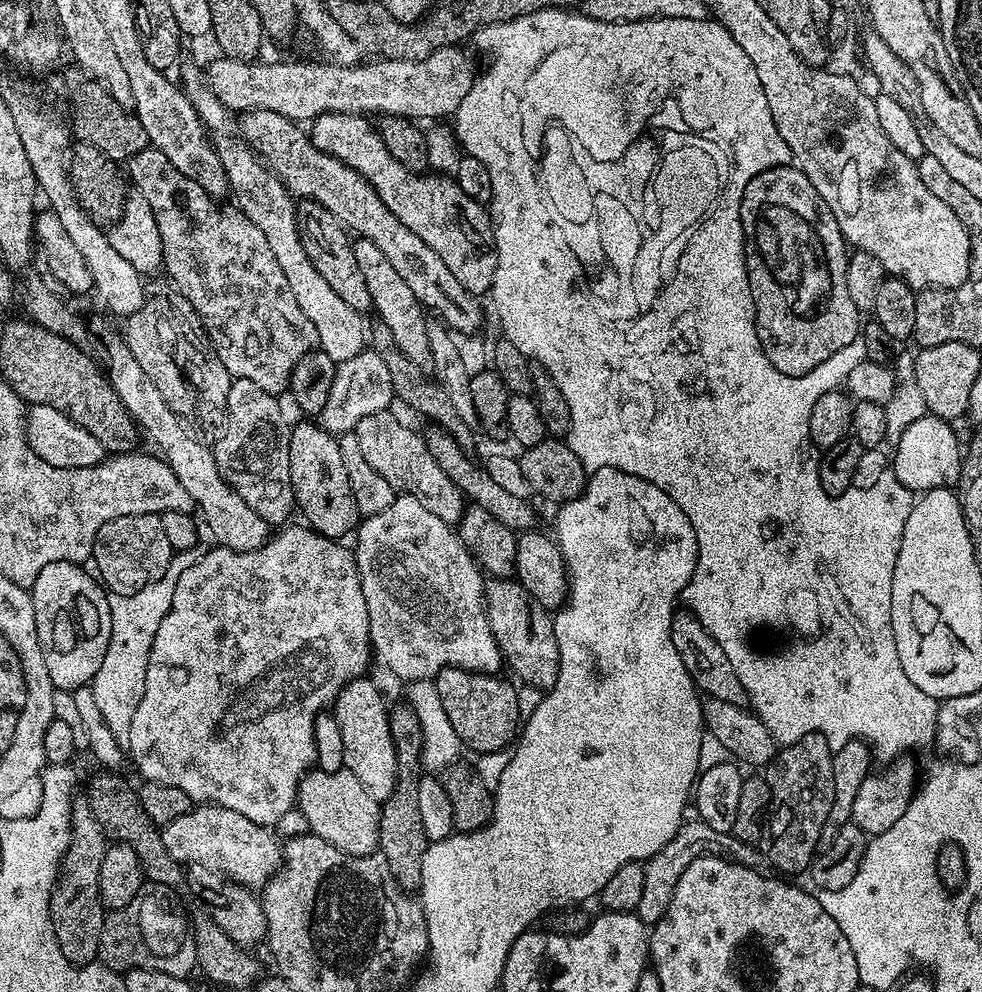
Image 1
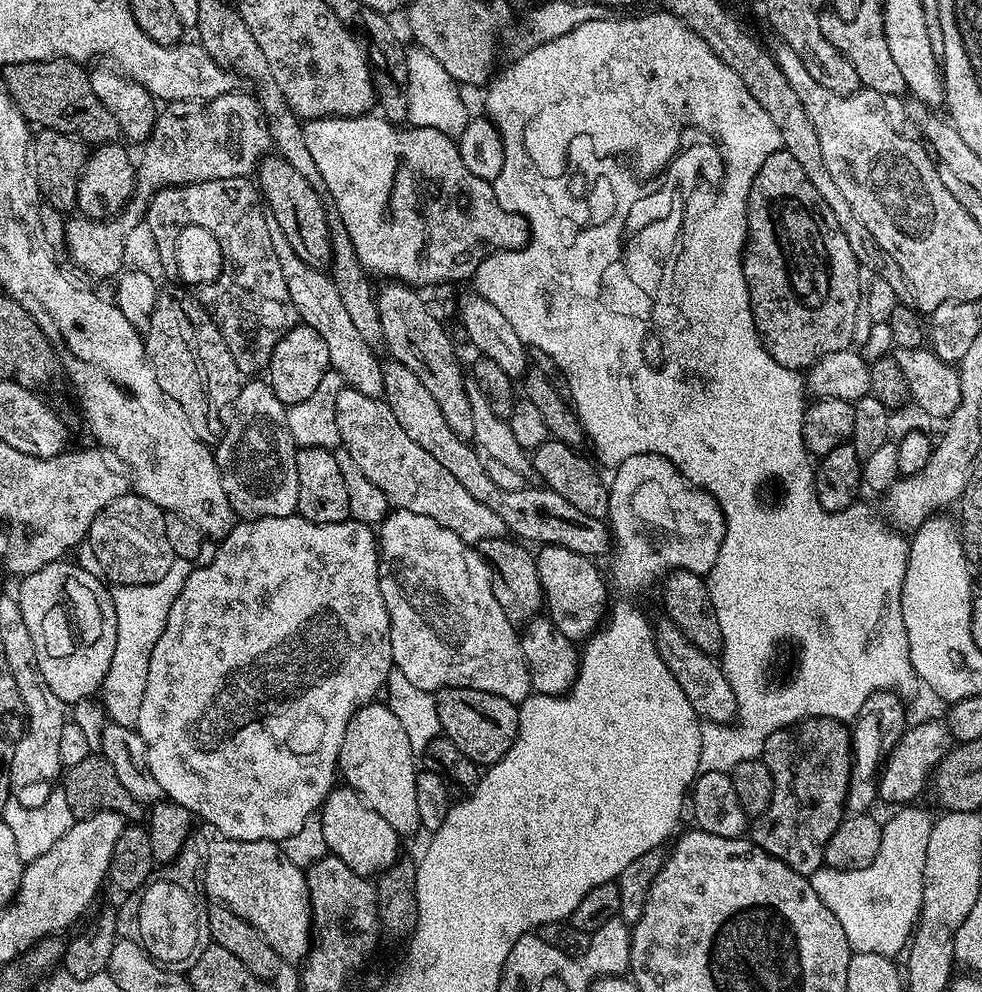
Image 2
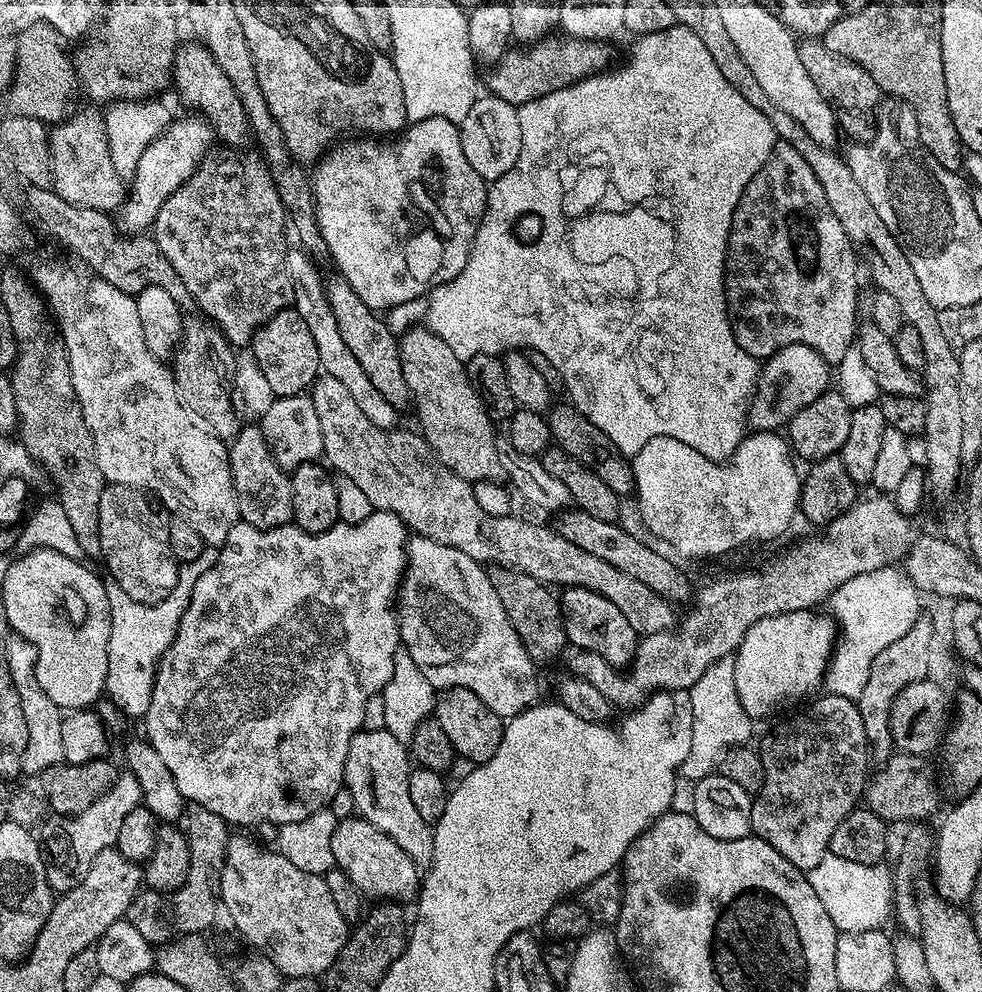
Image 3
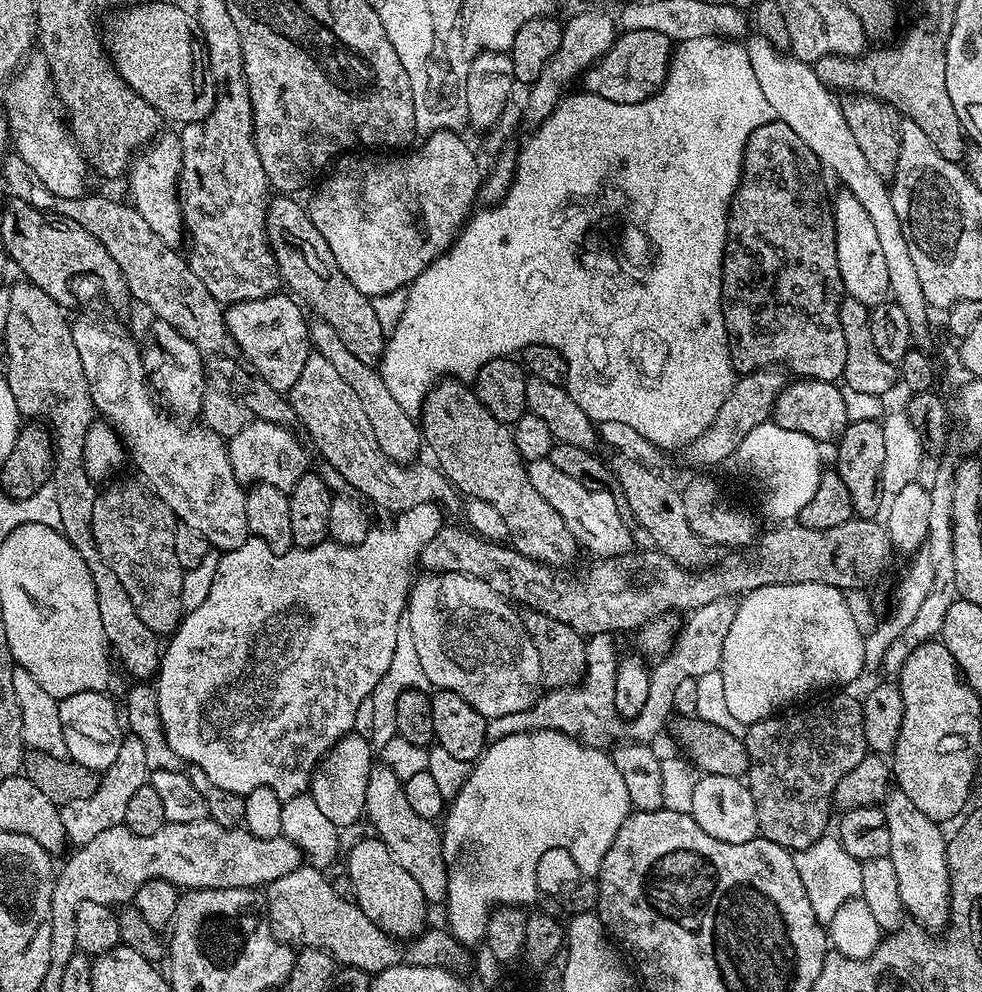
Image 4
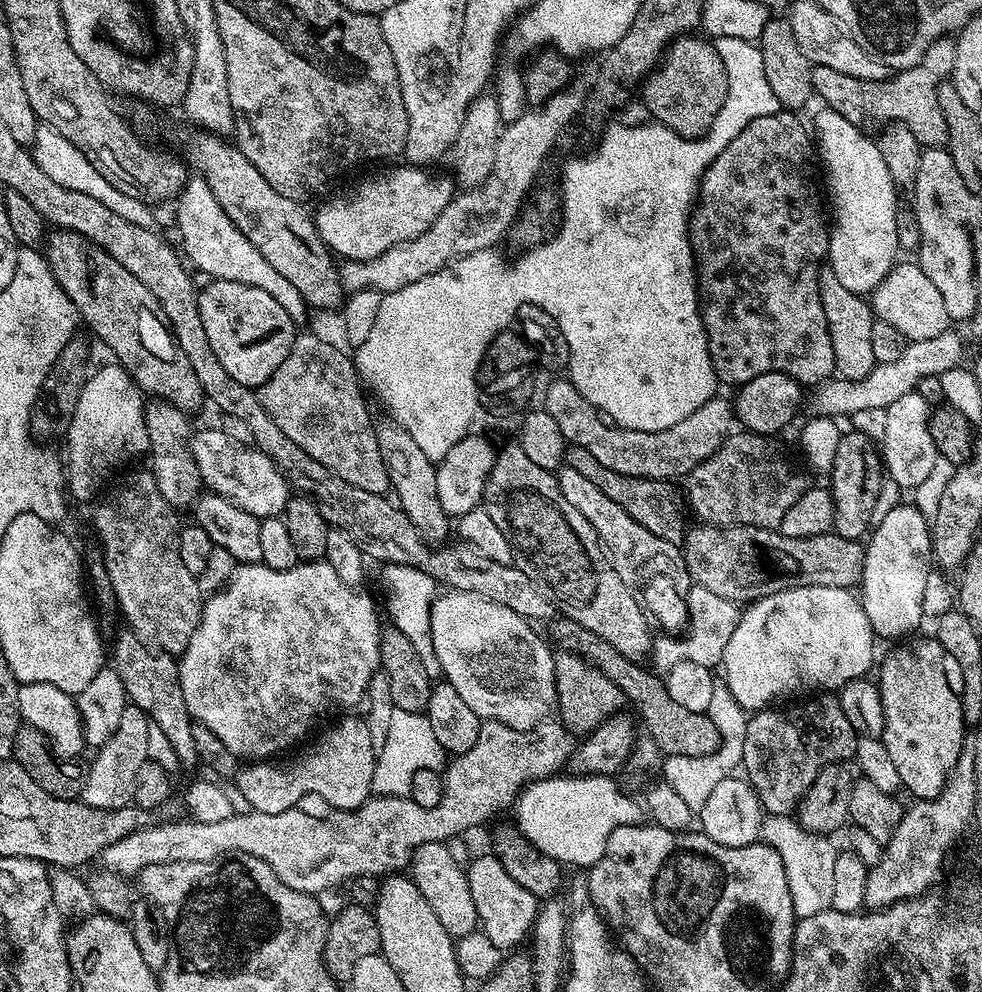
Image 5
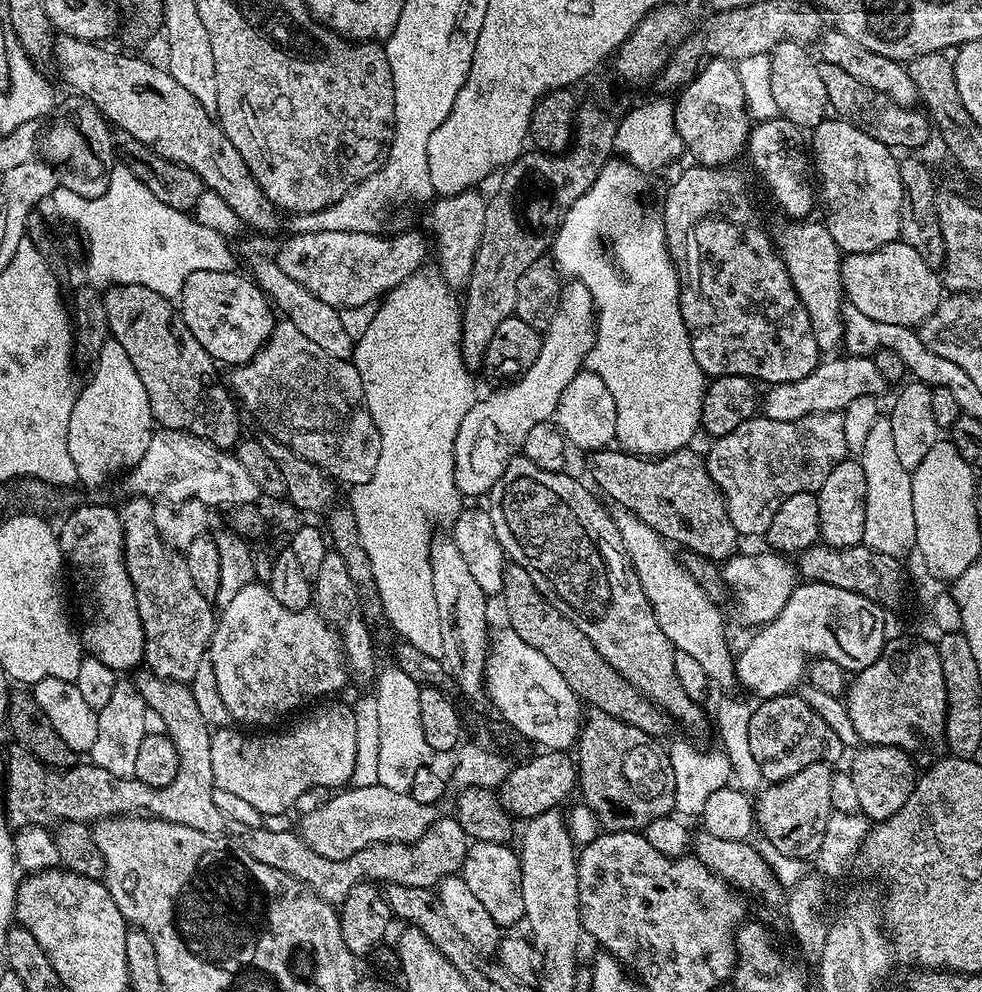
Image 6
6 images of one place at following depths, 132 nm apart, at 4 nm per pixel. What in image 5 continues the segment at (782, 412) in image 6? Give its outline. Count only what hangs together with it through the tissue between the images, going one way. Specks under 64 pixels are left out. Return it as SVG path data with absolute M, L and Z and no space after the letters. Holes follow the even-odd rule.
M949 330L938 334L938 338L922 338L921 340L909 340L906 350L902 350L902 355L894 362L882 362L876 364L874 370L870 370L870 374L866 374L866 378L861 380L845 380L843 378L832 378L827 382L819 385L815 389L816 392L811 393L810 404L812 400L813 413L816 416L827 416L829 418L851 417L852 413L858 410L874 410L875 408L888 408L890 402L894 402L897 398L902 398L902 394L910 394L915 392L918 381L922 378L930 378L931 376L941 376L946 370L961 367L964 356L964 344L960 341L960 336L955 330Z

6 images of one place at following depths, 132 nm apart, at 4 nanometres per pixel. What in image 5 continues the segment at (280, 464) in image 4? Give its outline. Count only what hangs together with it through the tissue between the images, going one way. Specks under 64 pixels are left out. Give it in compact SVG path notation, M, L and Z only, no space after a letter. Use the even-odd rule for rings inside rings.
M223 427L204 428L201 432L193 431L190 436L192 457L200 471L203 487L209 492L217 492L219 496L226 497L234 502L246 514L254 514L257 518L280 516L290 499L290 485L285 476L278 470L276 463L255 446L234 442Z

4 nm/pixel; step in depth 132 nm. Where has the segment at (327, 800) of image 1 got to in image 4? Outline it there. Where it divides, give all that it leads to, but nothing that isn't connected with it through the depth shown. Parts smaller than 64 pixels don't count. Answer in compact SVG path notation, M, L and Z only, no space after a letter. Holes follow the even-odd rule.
M379 838L371 839L358 841L348 852L346 873L352 883L354 903L360 907L362 914L366 914L366 918L370 918L370 922L374 922L374 926L378 926L388 936L401 942L415 938L425 931L426 925L429 923L429 921L427 922L428 911L430 911L428 899L422 894L418 882L414 882L414 877L408 871L402 870L402 866L398 866L398 862L394 862L387 846Z

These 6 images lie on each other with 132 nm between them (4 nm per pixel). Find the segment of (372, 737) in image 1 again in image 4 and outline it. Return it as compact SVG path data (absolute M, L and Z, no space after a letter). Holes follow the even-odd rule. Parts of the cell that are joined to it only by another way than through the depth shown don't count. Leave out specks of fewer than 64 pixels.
M373 767L364 810L366 820L376 824L375 835L390 850L394 862L398 862L398 866L402 866L402 870L408 871L414 882L418 882L429 905L443 905L448 899L448 867L444 861L441 829L433 821L414 814L410 802L406 802L403 783L388 768Z

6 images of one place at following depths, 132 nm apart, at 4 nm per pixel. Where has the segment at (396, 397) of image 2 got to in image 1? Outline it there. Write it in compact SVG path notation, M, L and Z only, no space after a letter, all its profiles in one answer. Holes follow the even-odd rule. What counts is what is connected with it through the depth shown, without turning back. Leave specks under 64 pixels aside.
M435 426L429 427L429 432L426 432L426 443L428 446L428 449L430 450L430 454L434 454L434 462L438 462L438 466L442 466L442 470L446 473L446 478L450 478L454 482L454 486L458 486L458 490L462 495L465 496L475 507L481 508L482 510L490 510L490 514L494 514L494 518L498 518L498 522L502 522L502 526L506 526L507 528L513 529L513 530L528 530L533 527L532 524L536 520L536 516L534 513L532 513L532 508L530 505L528 505L529 501L525 499L525 497L519 496L518 494L506 494L506 490L502 490L502 486L498 486L498 482L494 482L494 478L490 478L490 474L487 470L485 470L484 467L482 467L479 463L475 464L474 461L471 460L470 457L468 457L469 453L460 445L460 443L457 442L456 439L453 438L448 432L445 432L444 429L438 428Z

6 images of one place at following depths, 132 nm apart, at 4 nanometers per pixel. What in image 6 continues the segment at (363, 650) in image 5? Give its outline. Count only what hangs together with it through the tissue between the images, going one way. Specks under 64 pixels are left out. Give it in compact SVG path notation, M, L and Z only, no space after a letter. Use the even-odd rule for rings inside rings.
M250 582L248 585L246 585L244 588L240 588L238 590L237 596L234 598L230 598L228 604L225 606L225 608L219 613L217 622L216 622L216 629L212 631L212 642L210 645L210 659L213 664L213 670L214 670L214 676L217 679L217 686L218 686L218 692L221 694L222 702L225 703L226 710L229 711L229 714L231 716L231 719L235 721L237 725L240 726L248 726L244 724L264 724L260 726L276 726L279 724L276 724L279 722L280 719L283 718L283 716L288 716L291 714L291 712L296 712L299 710L300 707L303 706L303 704L308 704L311 702L311 700L320 700L323 701L325 698L323 696L328 696L331 694L331 692L340 692L344 688L344 683L347 682L347 680L350 680L350 673L348 671L347 663L344 659L344 649L340 646L340 637L336 631L335 628L332 627L331 624L328 623L327 620L324 619L323 616L320 615L319 611L316 610L305 610L303 612L295 612L294 610L290 610L286 606L282 606L282 602L278 602L278 598L274 598L274 594L272 593L269 588L267 588L263 583L260 582Z

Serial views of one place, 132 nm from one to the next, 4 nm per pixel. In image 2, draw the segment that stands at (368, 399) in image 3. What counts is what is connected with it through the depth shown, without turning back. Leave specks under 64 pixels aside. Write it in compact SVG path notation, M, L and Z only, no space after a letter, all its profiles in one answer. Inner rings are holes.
M273 226L270 238L274 242L274 254L278 254L278 262L282 262L282 274L286 278L286 286L290 290L290 298L294 302L299 319L310 325L326 342L326 350L330 350L330 368L339 374L347 387L358 390L367 396L383 397L381 361L376 360L373 345L368 344L358 334L350 313L342 306L342 298L338 298L338 290L334 286L331 275L322 274L319 267L313 267L300 257L287 242L280 228Z

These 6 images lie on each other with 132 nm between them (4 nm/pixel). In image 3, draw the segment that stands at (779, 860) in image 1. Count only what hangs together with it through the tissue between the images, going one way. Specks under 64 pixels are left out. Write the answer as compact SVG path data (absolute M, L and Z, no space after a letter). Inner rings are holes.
M823 695L815 697L816 716L809 720L792 720L789 724L780 724L758 744L764 781L752 801L752 832L774 846L774 850L778 850L786 862L805 874L818 866L824 856L829 855L830 838L834 830L838 830L838 822L842 822L842 818L846 818L846 814L853 812L861 803L866 777L870 772L866 729L855 699Z

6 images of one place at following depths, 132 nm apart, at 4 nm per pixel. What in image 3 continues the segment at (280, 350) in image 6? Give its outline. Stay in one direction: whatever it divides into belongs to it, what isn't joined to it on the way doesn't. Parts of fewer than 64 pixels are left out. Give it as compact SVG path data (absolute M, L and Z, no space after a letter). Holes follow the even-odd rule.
M321 375L312 385L310 395L322 425L323 459L339 475L356 483L366 498L370 498L373 509L393 512L415 535L454 546L454 550L462 550L462 554L485 566L512 568L549 586L560 584L594 590L602 594L602 598L610 598L641 637L667 632L677 623L673 605L650 590L650 586L642 586L638 578L630 578L630 574L614 570L610 562L602 562L602 558L594 558L594 554L574 546L574 542L566 542L555 527L527 524L516 514L486 514L486 510L478 506L473 485L455 476L432 453L432 447L423 436L415 431L400 432L374 426L338 378Z

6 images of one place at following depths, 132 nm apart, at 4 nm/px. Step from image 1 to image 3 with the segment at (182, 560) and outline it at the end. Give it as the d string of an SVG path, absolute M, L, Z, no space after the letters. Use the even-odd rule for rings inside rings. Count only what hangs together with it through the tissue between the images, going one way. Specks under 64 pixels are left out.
M206 546L194 562L180 564L178 582L174 582L174 590L162 598L157 604L139 604L118 586L111 578L104 580L106 598L110 602L110 646L106 662L106 682L104 691L107 699L114 701L118 710L122 710L129 718L147 717L150 710L152 687L156 681L156 667L161 658L174 642L178 634L178 626L182 622L182 614L190 606L190 598L194 594L194 586L198 586L198 578L206 574L216 565L217 549Z

